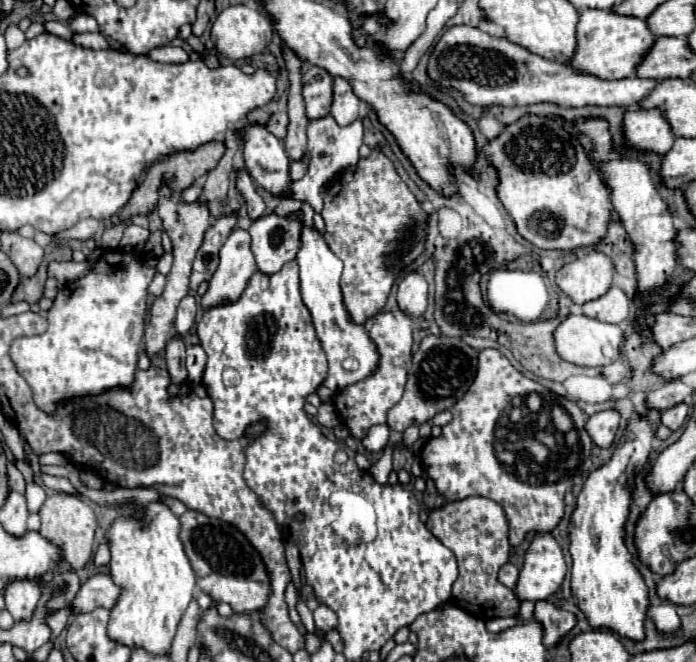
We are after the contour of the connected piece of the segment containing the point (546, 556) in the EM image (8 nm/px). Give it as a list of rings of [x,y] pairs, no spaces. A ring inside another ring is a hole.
[[[537,532],[519,570],[515,596],[523,602],[545,600],[557,592],[567,574],[561,546],[551,532]]]

